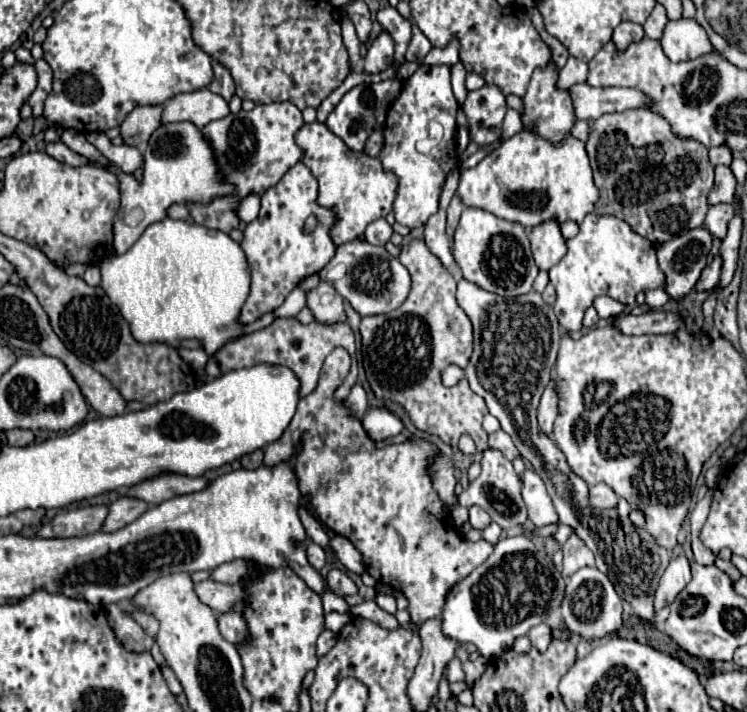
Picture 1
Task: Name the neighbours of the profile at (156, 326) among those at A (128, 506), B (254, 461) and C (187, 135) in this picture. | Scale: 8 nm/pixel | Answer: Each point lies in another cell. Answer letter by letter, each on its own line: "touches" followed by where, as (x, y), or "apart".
A: apart
B: apart
C: touches (140, 235)

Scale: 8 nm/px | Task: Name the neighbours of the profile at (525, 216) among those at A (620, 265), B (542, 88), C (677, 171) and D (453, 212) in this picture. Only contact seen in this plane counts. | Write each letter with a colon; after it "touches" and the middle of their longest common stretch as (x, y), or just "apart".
A: touches (585, 216)
B: touches (546, 139)
C: touches (592, 176)
D: touches (460, 200)

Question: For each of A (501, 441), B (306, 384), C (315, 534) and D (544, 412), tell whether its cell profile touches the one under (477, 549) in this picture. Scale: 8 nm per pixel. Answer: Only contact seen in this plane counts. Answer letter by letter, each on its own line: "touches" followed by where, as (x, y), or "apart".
A: apart
B: touches (343, 378)
C: touches (318, 520)
D: apart

